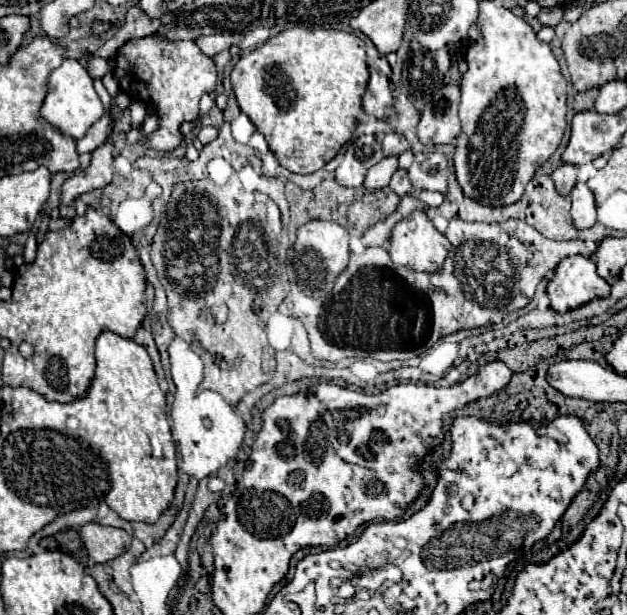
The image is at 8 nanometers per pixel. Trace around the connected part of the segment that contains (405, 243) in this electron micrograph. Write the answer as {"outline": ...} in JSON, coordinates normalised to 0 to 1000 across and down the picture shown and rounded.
{"outline":[[[660,343],[651,356],[638,359],[628,376],[625,376],[625,389],[622,389],[622,418],[628,424],[628,431],[635,434],[651,434],[660,441],[679,441],[679,444],[702,444],[708,421],[715,415],[715,402],[718,392],[692,372],[689,359],[673,346],[673,343]]]}

